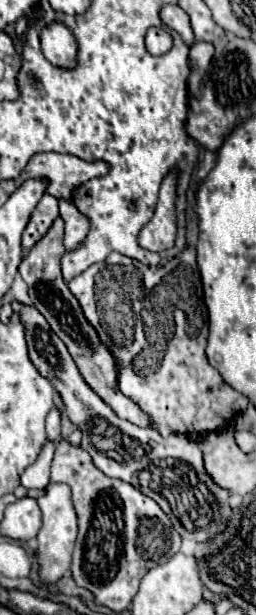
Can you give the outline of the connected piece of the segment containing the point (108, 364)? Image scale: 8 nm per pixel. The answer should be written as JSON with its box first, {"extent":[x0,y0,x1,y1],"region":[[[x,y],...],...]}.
{"extent":[19,218,149,428],"region":[[[57,218],[53,222],[53,226],[49,228],[49,232],[31,248],[29,256],[19,264],[19,272],[29,286],[29,296],[33,300],[35,308],[51,324],[51,330],[65,342],[65,346],[67,346],[71,358],[75,360],[83,380],[101,396],[101,400],[119,418],[125,418],[125,420],[145,428],[145,426],[149,426],[149,418],[141,412],[141,408],[137,408],[137,404],[133,404],[133,400],[129,400],[127,396],[123,396],[119,392],[115,360],[113,360],[111,352],[101,344],[101,340],[97,340],[97,332],[93,332],[93,326],[85,320],[81,306],[77,304],[75,296],[69,292],[69,288],[67,288],[67,284],[61,276],[61,256],[63,254],[65,254],[65,248],[63,248],[63,218]]]}

